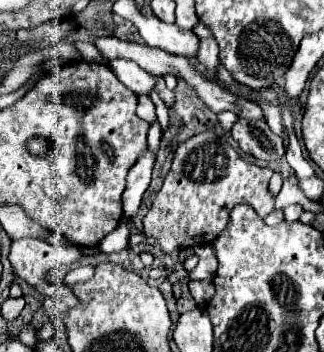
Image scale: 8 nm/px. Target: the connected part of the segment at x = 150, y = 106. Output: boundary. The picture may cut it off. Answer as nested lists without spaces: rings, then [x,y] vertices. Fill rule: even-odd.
[[[140,95],[138,99],[140,99],[140,103],[138,103],[138,115],[140,115],[142,119],[146,119],[148,123],[152,123],[154,117],[156,117],[156,113],[154,113],[154,103],[148,99],[148,95]]]

